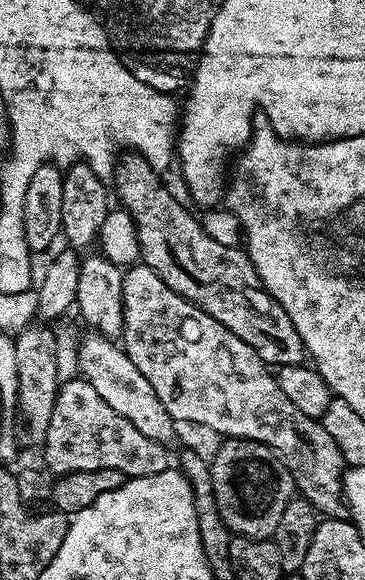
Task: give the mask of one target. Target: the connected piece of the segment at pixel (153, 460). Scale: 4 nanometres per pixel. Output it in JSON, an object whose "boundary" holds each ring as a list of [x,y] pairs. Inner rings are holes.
{"boundary":[[[82,379],[64,380],[59,386],[59,394],[53,403],[53,415],[49,419],[49,431],[41,443],[43,449],[43,461],[46,472],[51,475],[76,473],[77,471],[89,471],[97,473],[100,469],[116,469],[127,477],[144,477],[145,475],[157,475],[169,467],[167,461],[168,450],[158,445],[153,439],[141,435],[125,415],[117,415],[88,381]]]}

